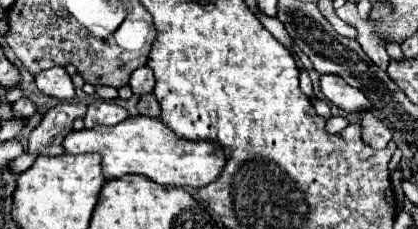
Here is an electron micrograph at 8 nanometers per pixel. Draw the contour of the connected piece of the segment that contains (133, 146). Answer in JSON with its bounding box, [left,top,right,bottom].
[61,116,225,188]

